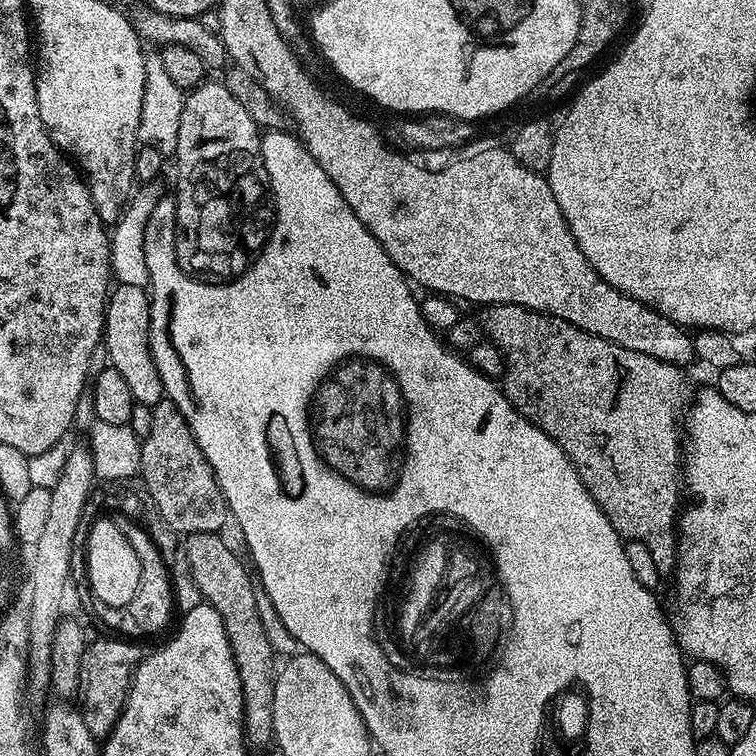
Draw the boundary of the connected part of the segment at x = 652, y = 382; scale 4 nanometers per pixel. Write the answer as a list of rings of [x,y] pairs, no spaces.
[[[489,304],[483,309],[484,316],[482,315],[482,323],[484,325],[484,335],[489,341],[498,348],[501,354],[504,356],[504,374],[502,377],[502,387],[504,389],[504,396],[512,403],[514,407],[519,410],[524,417],[527,418],[534,426],[538,426],[538,430],[542,430],[550,438],[554,438],[554,442],[558,442],[558,446],[566,454],[566,458],[574,466],[574,470],[578,474],[578,478],[582,478],[582,482],[586,486],[586,490],[594,498],[594,502],[598,502],[598,506],[602,510],[602,514],[606,514],[606,518],[610,522],[610,526],[614,526],[614,530],[621,536],[625,541],[631,542],[633,540],[636,544],[641,544],[642,547],[648,551],[648,556],[652,559],[652,564],[660,572],[671,573],[675,569],[676,562],[678,559],[678,513],[682,508],[682,500],[680,504],[680,488],[682,492],[682,421],[686,416],[686,409],[690,404],[690,392],[688,396],[688,380],[684,377],[685,369],[679,364],[671,364],[670,362],[662,362],[658,358],[650,358],[650,354],[638,354],[634,350],[626,350],[622,346],[612,344],[608,340],[598,338],[594,334],[589,332],[583,332],[578,326],[574,326],[570,322],[566,322],[562,318],[554,318],[548,316],[545,312],[532,312],[528,308],[522,306],[514,306],[513,304]]]

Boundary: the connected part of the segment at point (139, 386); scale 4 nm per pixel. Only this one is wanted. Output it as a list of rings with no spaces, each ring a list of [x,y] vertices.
[[[116,284],[108,297],[108,307],[104,309],[103,347],[108,347],[107,363],[118,374],[122,374],[126,386],[130,386],[133,401],[138,404],[154,405],[165,399],[162,378],[158,366],[154,366],[150,346],[150,296],[138,286]]]

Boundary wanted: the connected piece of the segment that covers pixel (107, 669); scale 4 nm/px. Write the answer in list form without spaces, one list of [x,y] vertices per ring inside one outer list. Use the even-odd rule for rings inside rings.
[[[128,638],[113,639],[96,640],[93,644],[91,641],[84,654],[84,678],[82,691],[78,696],[78,707],[82,722],[86,722],[86,730],[94,734],[97,742],[107,740],[114,730],[116,720],[120,717],[120,709],[124,707],[124,698],[128,695],[132,673],[136,671],[142,659],[142,651],[134,644],[136,642]]]

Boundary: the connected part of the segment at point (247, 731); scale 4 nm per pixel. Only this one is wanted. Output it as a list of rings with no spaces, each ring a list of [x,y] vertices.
[[[193,532],[185,539],[188,540],[185,544],[183,541],[182,556],[188,559],[187,571],[201,592],[203,603],[214,606],[214,610],[222,614],[222,626],[238,666],[238,678],[242,682],[244,738],[256,749],[263,744],[271,745],[274,740],[274,688],[278,657],[270,646],[270,638],[266,638],[266,626],[262,626],[262,618],[258,618],[257,585],[250,575],[249,565],[245,561],[244,565],[232,553],[231,546],[222,537],[215,532]]]

